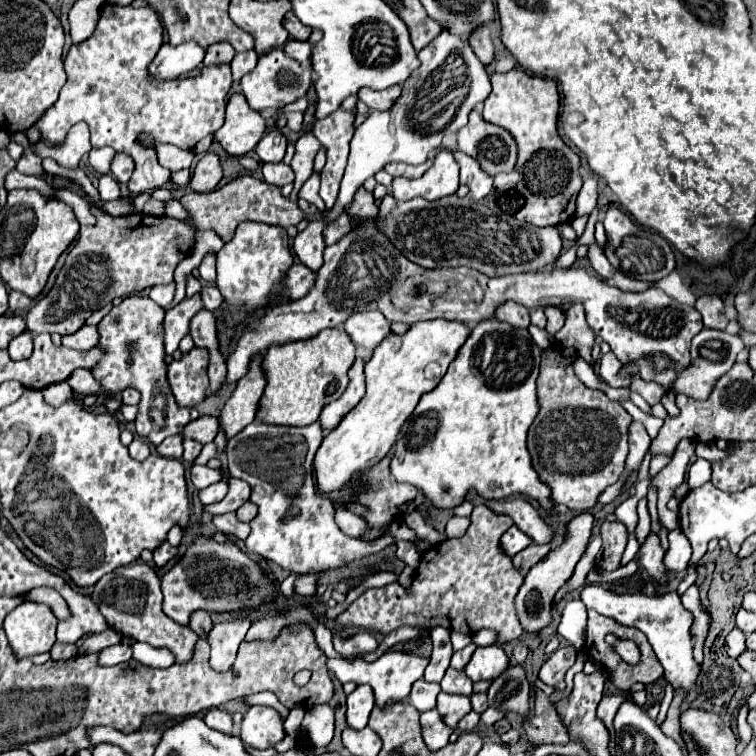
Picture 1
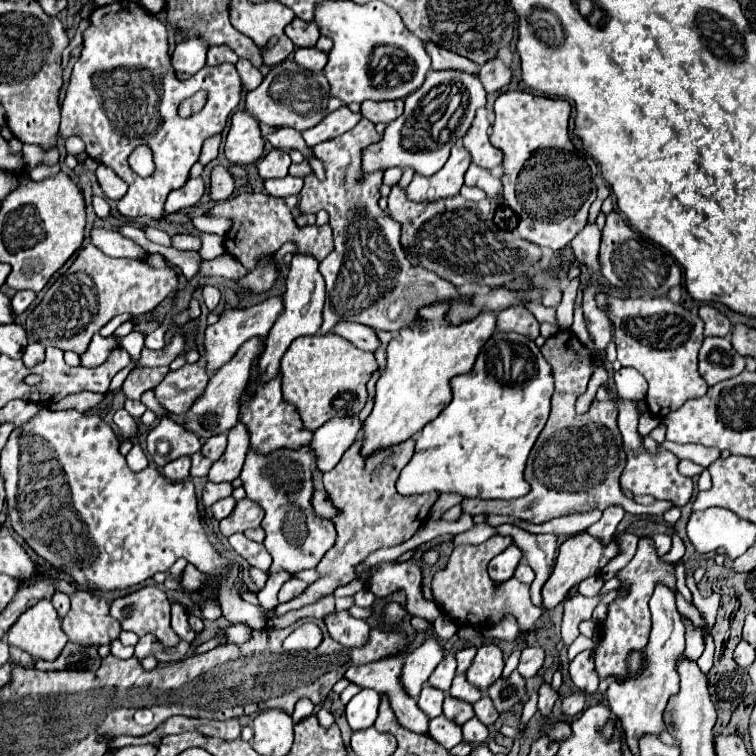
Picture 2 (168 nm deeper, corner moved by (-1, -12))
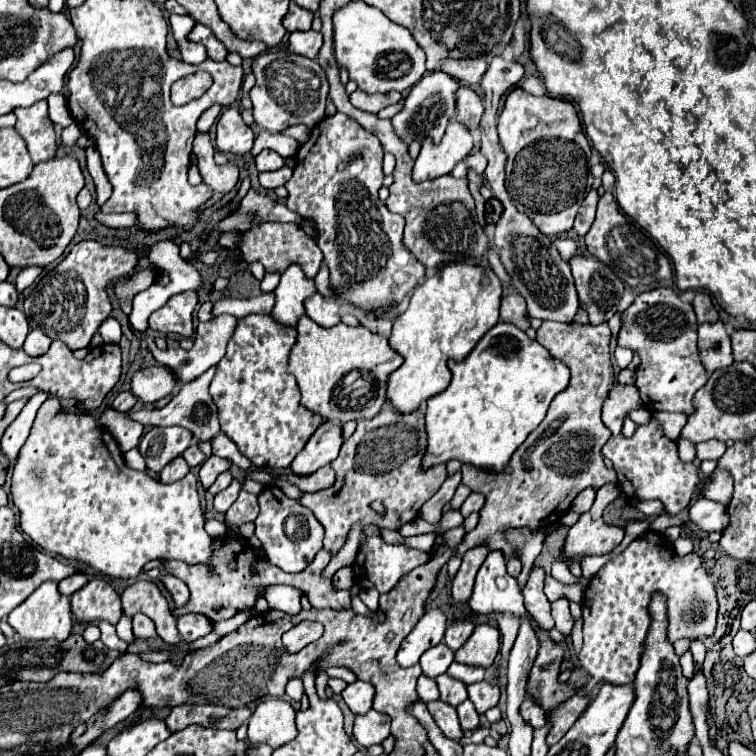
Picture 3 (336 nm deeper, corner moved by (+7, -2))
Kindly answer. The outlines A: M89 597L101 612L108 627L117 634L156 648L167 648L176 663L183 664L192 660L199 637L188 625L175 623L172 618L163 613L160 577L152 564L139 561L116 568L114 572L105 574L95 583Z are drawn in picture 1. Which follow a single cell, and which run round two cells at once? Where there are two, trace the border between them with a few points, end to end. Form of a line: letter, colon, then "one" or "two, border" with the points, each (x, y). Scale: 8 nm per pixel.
A: one

